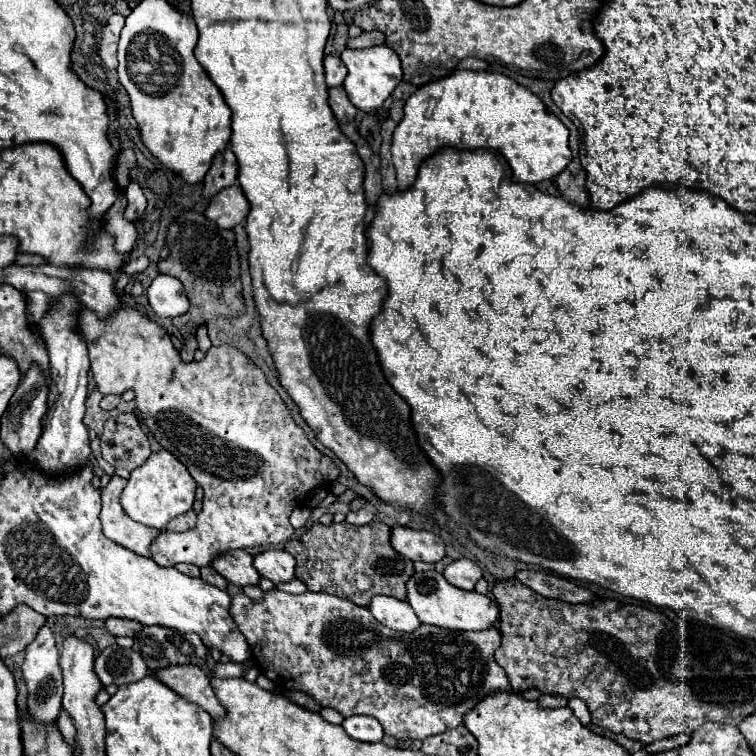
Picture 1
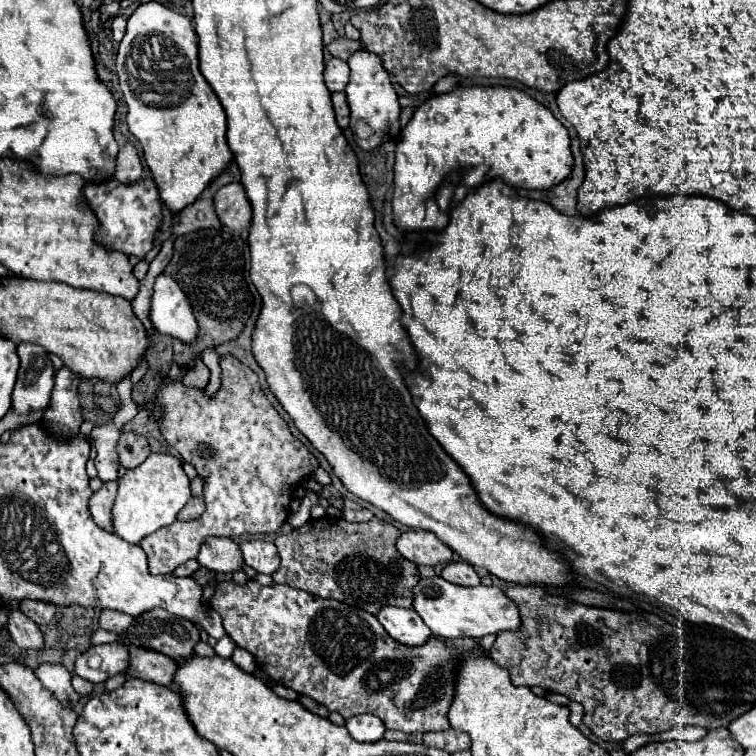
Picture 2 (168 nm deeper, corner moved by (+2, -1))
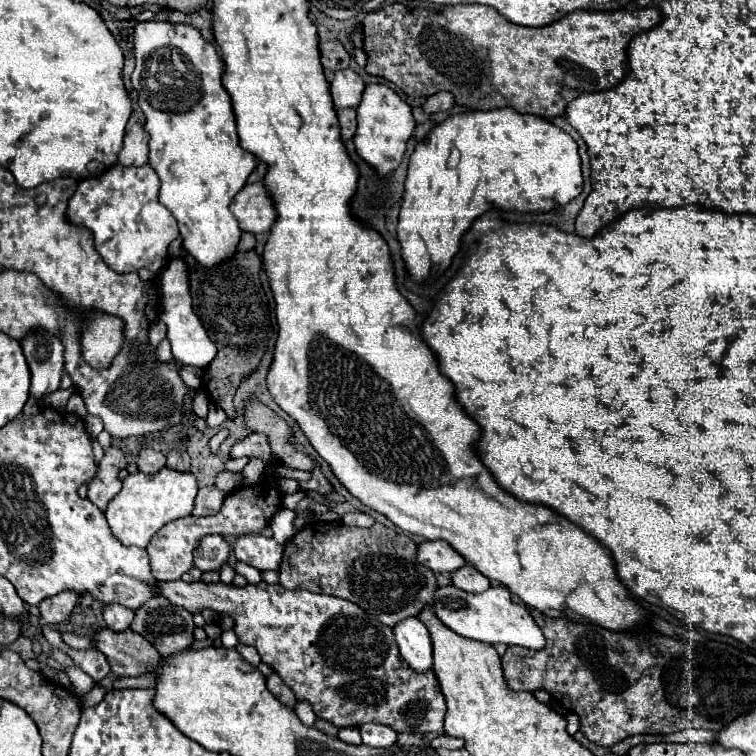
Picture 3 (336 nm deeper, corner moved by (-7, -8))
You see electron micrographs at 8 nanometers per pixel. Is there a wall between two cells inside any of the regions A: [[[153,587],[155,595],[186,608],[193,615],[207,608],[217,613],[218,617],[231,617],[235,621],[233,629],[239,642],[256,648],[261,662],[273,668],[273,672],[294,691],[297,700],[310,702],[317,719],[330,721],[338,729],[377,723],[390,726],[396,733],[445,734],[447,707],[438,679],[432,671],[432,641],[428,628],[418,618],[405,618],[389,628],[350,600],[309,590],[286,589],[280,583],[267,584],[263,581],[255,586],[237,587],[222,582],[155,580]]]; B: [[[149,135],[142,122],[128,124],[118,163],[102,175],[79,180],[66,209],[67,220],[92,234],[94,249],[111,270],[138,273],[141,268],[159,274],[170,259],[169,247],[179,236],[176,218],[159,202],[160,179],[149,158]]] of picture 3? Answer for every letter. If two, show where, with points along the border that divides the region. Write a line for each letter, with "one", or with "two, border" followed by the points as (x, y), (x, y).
A: two, border (393, 628), (392, 632), (400, 658), (414, 671), (422, 672), (431, 669)
B: two, border (118, 163), (125, 166), (148, 163)

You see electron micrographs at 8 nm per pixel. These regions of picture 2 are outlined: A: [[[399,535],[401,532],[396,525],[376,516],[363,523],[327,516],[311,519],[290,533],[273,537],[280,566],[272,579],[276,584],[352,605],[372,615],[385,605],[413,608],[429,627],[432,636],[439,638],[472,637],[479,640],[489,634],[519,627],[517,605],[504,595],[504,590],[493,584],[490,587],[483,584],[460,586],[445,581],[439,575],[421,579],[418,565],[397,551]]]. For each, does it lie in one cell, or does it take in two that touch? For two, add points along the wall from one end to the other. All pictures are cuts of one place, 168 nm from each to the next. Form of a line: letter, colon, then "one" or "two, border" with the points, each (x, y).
A: two, border (420, 578), (411, 591), (412, 607)

